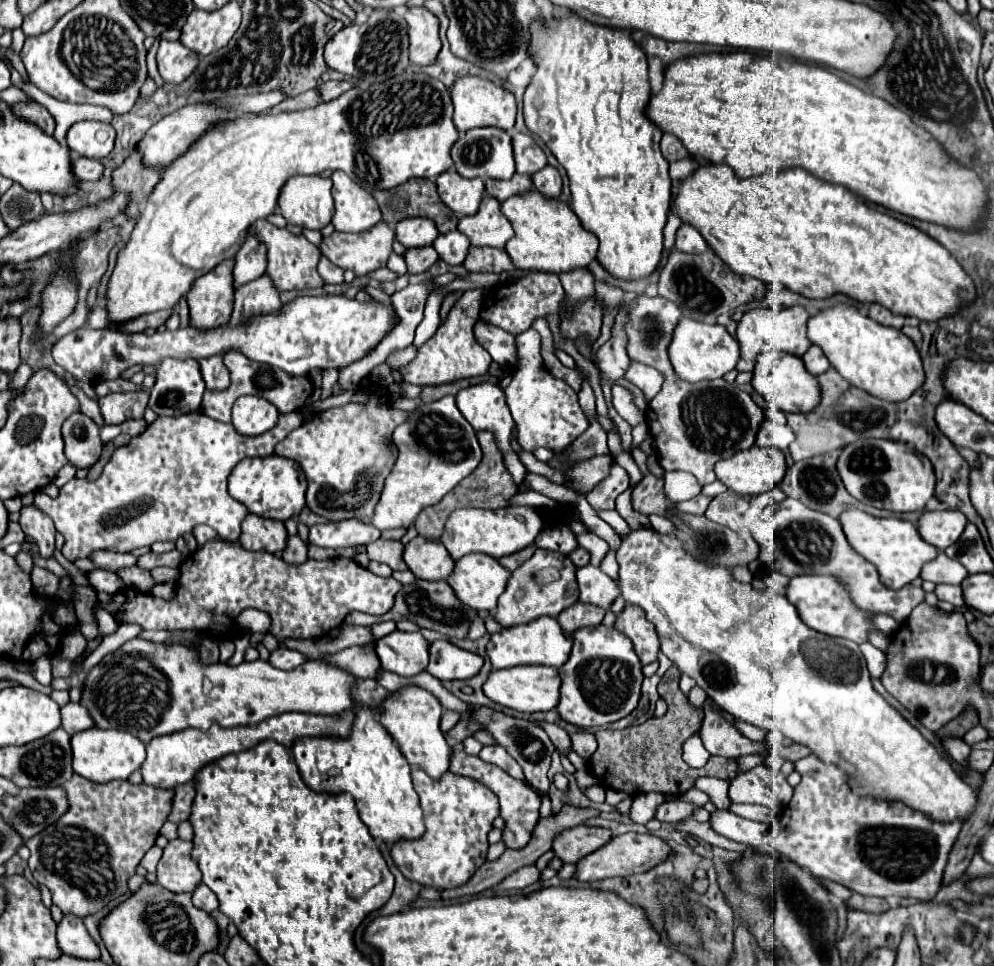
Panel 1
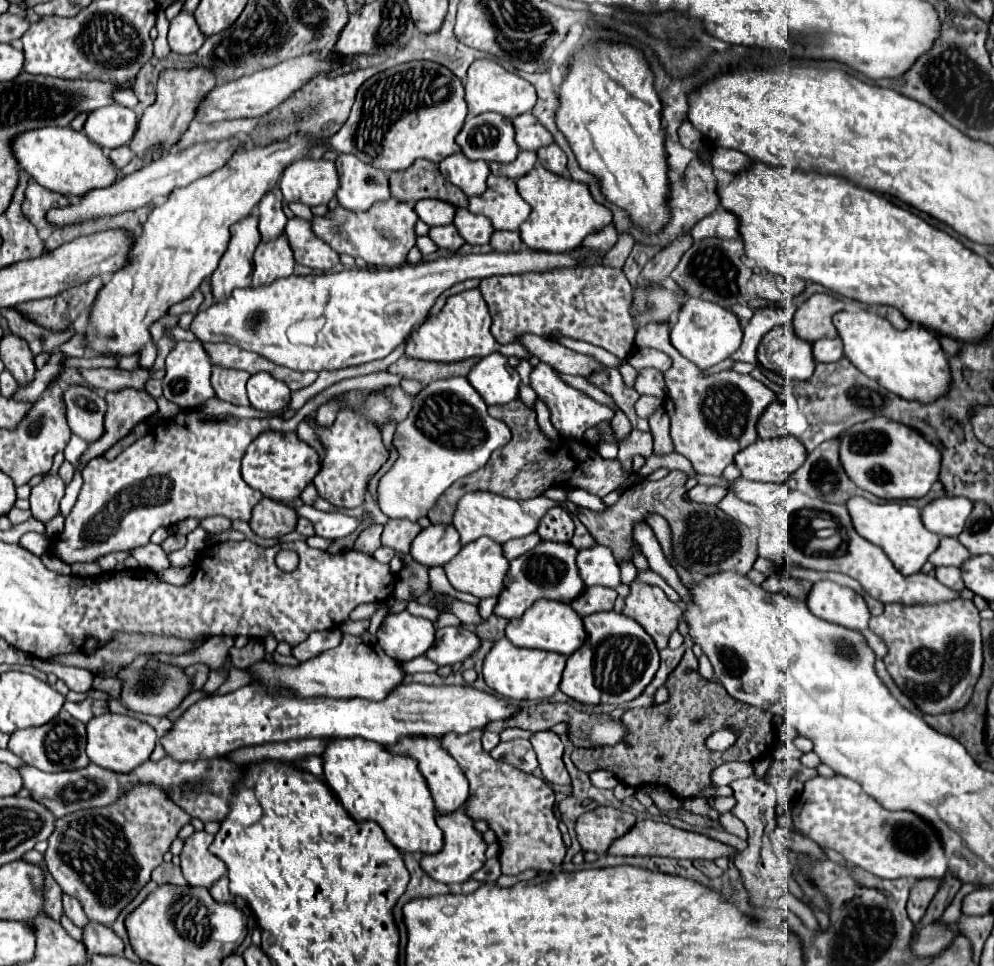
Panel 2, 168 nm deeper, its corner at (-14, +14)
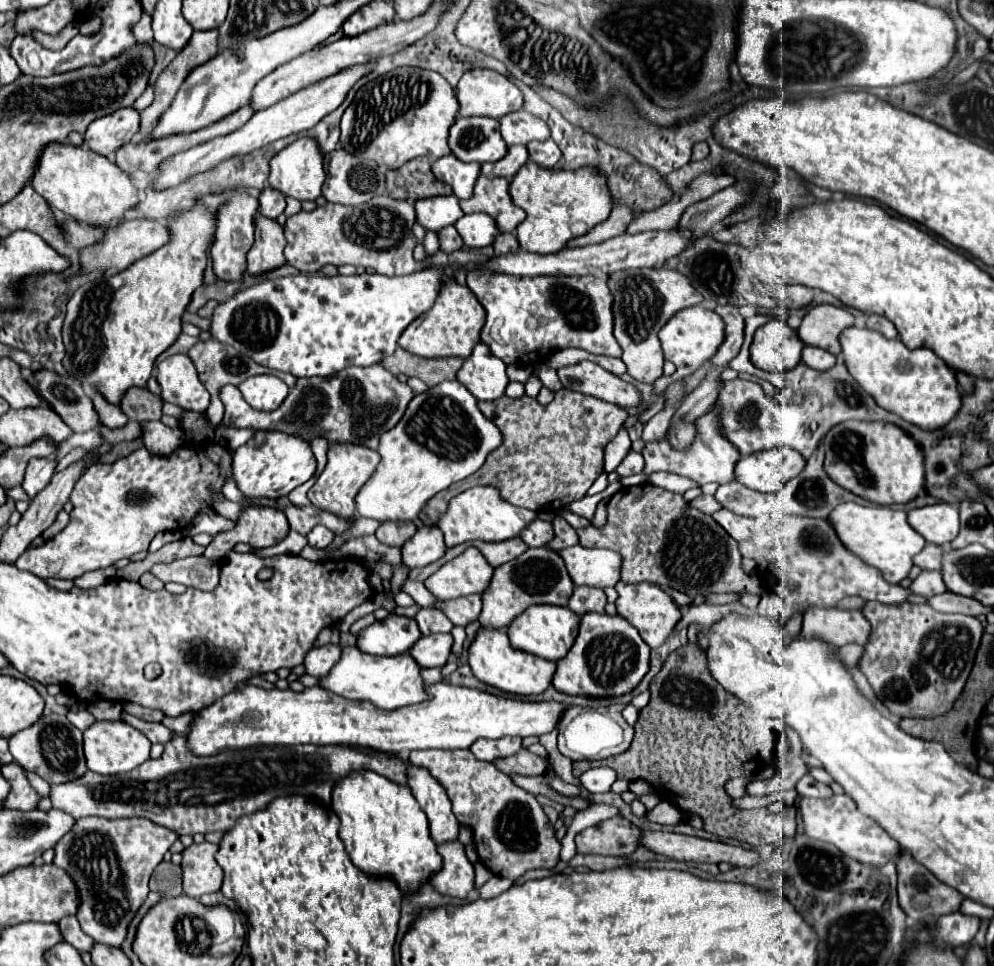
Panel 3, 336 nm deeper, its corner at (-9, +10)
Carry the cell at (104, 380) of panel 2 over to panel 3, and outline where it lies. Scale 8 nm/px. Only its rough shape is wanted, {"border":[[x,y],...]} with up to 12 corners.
{"border":[[129,388],[121,410],[129,420],[161,420],[163,400]]}

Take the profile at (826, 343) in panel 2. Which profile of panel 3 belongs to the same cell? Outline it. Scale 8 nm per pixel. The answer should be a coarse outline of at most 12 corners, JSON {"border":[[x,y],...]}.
{"border":[[815,346],[803,348],[803,362],[815,370],[829,370],[837,358]]}

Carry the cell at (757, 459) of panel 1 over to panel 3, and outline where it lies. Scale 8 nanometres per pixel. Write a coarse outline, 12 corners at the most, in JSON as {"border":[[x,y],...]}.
{"border":[[779,446],[743,456],[735,480],[779,492],[803,468],[797,450]]}

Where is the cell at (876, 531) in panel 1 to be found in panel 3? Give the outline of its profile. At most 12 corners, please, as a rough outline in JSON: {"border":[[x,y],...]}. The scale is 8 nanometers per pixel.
{"border":[[843,502],[829,522],[891,584],[925,540],[907,514]]}

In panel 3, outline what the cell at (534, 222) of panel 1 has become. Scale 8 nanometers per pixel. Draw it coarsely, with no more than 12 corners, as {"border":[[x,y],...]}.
{"border":[[597,168],[511,180],[521,250],[559,252],[613,208]]}

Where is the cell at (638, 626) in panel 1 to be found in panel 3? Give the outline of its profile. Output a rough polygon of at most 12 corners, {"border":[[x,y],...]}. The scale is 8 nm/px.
{"border":[[617,582],[617,614],[659,648],[679,606],[649,582]]}

